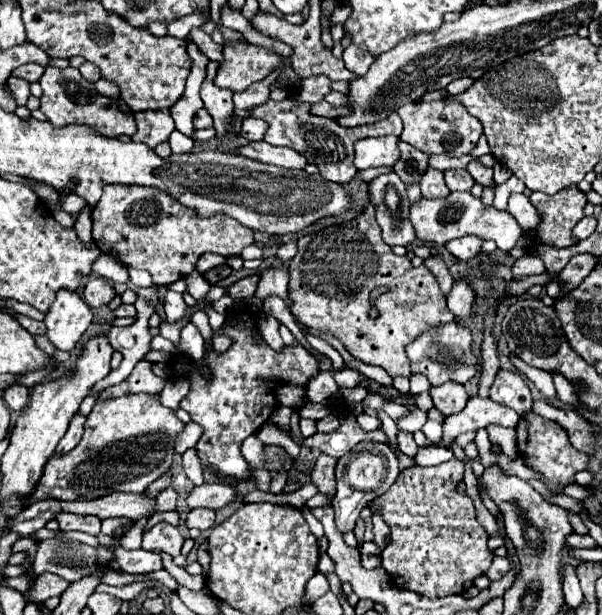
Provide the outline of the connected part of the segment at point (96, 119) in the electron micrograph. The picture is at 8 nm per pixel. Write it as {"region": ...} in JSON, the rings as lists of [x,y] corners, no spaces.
{"region":[[[47,66],[43,78],[39,80],[43,88],[41,96],[41,112],[47,116],[47,120],[53,126],[69,126],[69,124],[85,124],[95,130],[95,134],[105,136],[105,138],[117,138],[121,134],[133,136],[137,132],[137,124],[133,114],[125,114],[119,108],[119,100],[101,96],[95,90],[93,82],[87,82],[77,68],[53,68]]]}

